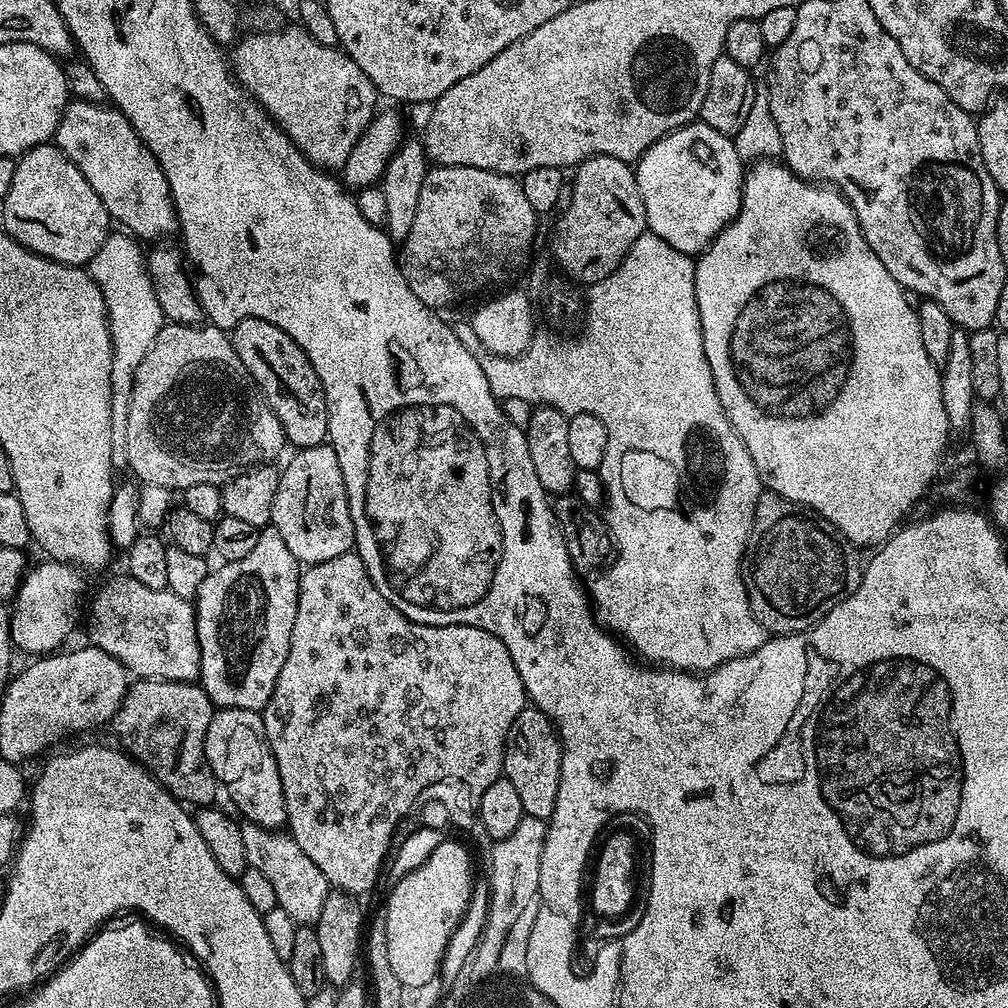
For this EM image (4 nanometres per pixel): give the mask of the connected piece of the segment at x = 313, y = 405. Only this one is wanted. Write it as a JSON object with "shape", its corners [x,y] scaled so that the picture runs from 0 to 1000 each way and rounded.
{"shape":[[[240,315],[240,319],[229,325],[228,336],[236,355],[240,355],[240,363],[244,363],[259,393],[276,415],[283,438],[294,446],[322,439],[325,436],[323,391],[300,343],[284,327],[260,319],[260,315]]]}

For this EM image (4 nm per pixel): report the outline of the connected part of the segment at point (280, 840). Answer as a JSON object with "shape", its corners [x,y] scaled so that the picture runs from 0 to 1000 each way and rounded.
{"shape":[[[239,816],[240,836],[244,838],[246,860],[260,863],[264,871],[276,886],[276,900],[288,907],[296,919],[312,919],[321,902],[321,896],[327,884],[325,872],[308,855],[308,850],[301,845],[300,839],[292,835],[285,824],[261,821],[259,817]]]}

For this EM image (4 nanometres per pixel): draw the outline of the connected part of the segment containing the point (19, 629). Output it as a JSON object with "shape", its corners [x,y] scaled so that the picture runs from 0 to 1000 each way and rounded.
{"shape":[[[44,558],[37,563],[29,563],[24,568],[23,575],[14,590],[15,601],[11,604],[11,635],[13,644],[29,647],[29,652],[39,653],[55,648],[64,642],[63,634],[75,623],[75,614],[80,614],[79,590],[83,587],[83,575],[80,564],[70,560],[59,558]]]}

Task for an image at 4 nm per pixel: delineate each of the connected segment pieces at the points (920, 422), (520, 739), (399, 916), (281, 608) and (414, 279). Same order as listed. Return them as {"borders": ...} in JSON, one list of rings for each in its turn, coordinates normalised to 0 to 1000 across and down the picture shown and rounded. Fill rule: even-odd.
{"borders":[[[[759,157],[747,162],[739,170],[733,212],[693,251],[689,264],[687,283],[690,293],[690,307],[694,313],[696,343],[700,347],[700,359],[704,359],[704,371],[708,371],[708,387],[712,387],[712,399],[716,399],[716,407],[720,407],[720,415],[724,415],[740,446],[744,446],[744,454],[748,454],[755,481],[761,487],[795,500],[823,518],[846,542],[876,540],[890,527],[897,508],[903,507],[905,500],[911,499],[916,494],[917,487],[924,482],[925,475],[933,464],[933,455],[937,452],[942,426],[935,403],[934,366],[923,359],[923,351],[919,351],[919,343],[915,343],[909,306],[900,298],[902,295],[898,287],[887,280],[887,276],[883,276],[883,268],[871,260],[871,252],[863,248],[843,200],[839,200],[830,187],[798,179],[789,175],[777,162]],[[815,220],[825,229],[827,239],[827,252],[823,252],[821,258],[807,256],[800,240],[802,226]]],[[[521,700],[510,712],[500,737],[499,773],[512,783],[521,810],[545,814],[550,808],[550,796],[554,792],[554,776],[558,768],[558,744],[552,720],[536,702]]],[[[442,831],[423,855],[388,878],[389,886],[386,887],[382,900],[383,939],[388,961],[401,979],[419,978],[436,969],[440,943],[467,895],[469,876],[468,853],[464,850],[463,843],[454,834]]],[[[267,522],[258,525],[256,539],[252,546],[248,546],[248,550],[244,550],[244,554],[237,558],[222,558],[217,562],[219,563],[211,563],[207,566],[192,596],[198,642],[196,678],[215,703],[261,704],[268,688],[272,688],[276,669],[280,669],[280,657],[284,657],[284,649],[288,645],[292,613],[296,609],[300,561],[292,554],[292,550],[288,550],[280,530]]],[[[470,165],[426,166],[423,177],[419,181],[419,192],[415,195],[415,208],[411,212],[411,224],[407,224],[407,232],[399,239],[399,265],[407,288],[411,288],[411,292],[415,292],[415,296],[424,306],[441,308],[440,306],[446,305],[451,298],[458,297],[463,290],[480,290],[483,286],[496,288],[507,283],[509,281],[509,279],[507,280],[508,273],[518,269],[519,266],[521,269],[525,265],[526,253],[524,254],[524,249],[527,248],[528,241],[532,238],[532,218],[534,218],[534,212],[530,208],[530,204],[526,204],[516,180],[511,175],[499,175],[493,171],[478,169]]]]}

